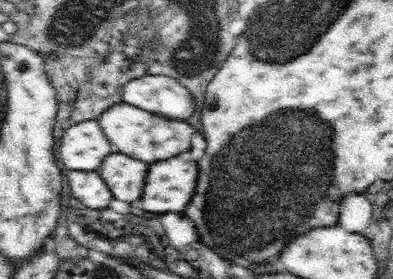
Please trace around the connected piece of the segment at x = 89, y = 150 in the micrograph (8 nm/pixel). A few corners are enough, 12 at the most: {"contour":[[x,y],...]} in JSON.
{"contour":[[97,120],[67,128],[59,155],[71,170],[99,172],[112,151]]}

